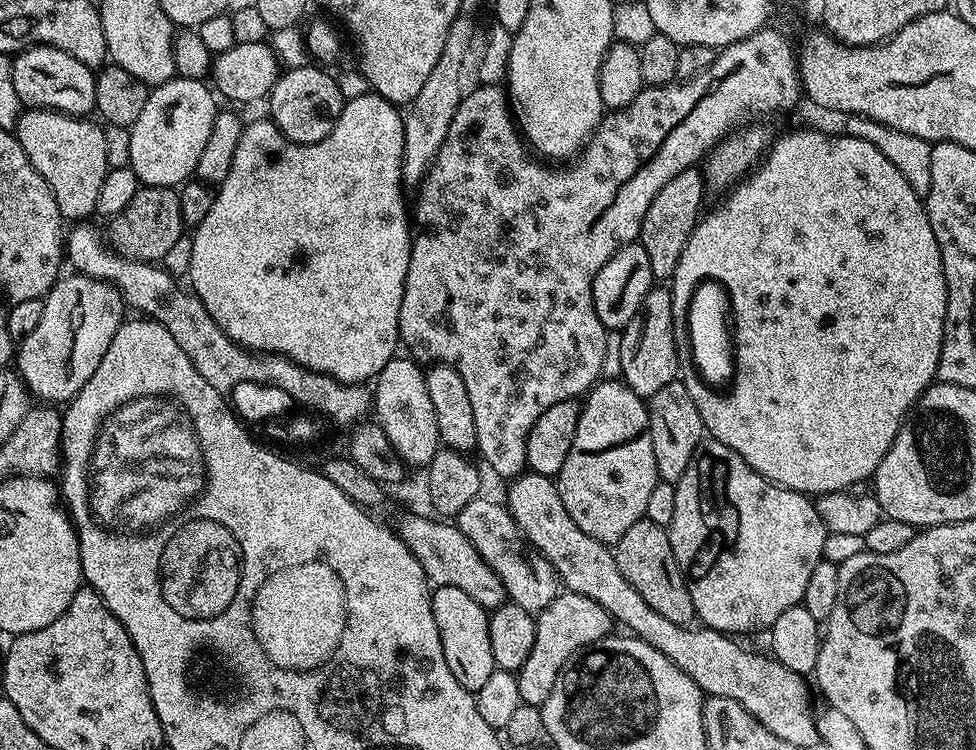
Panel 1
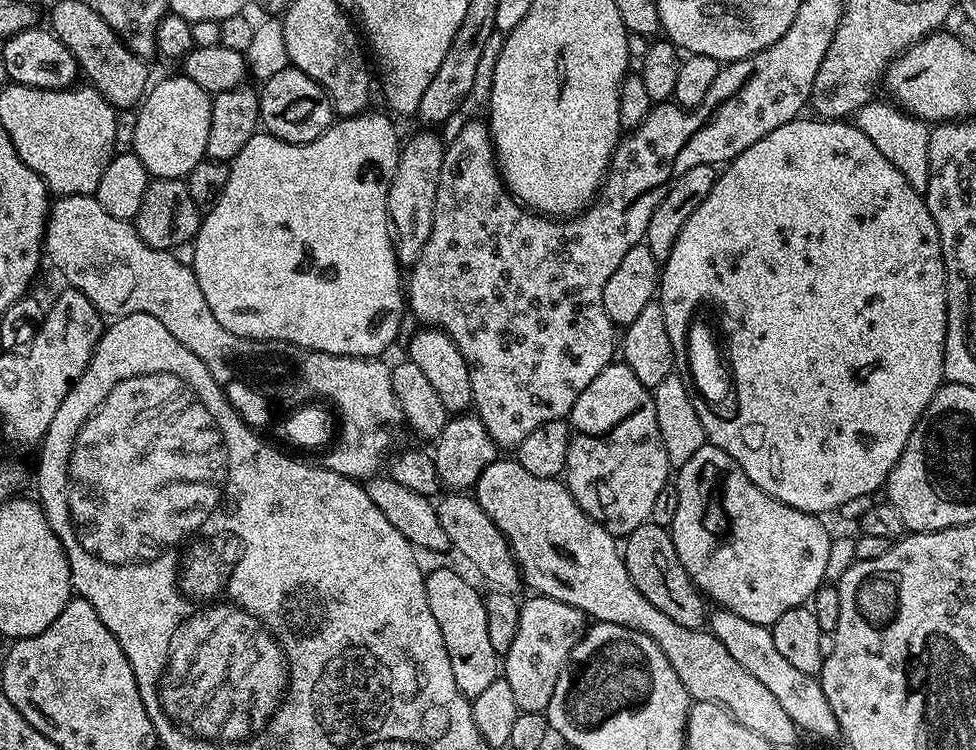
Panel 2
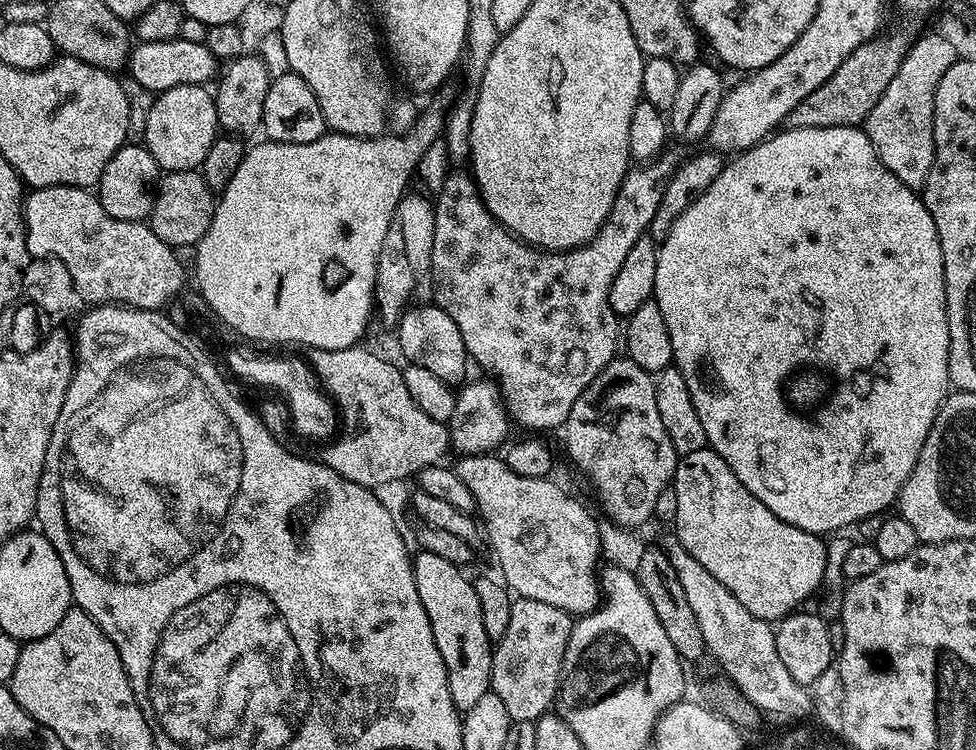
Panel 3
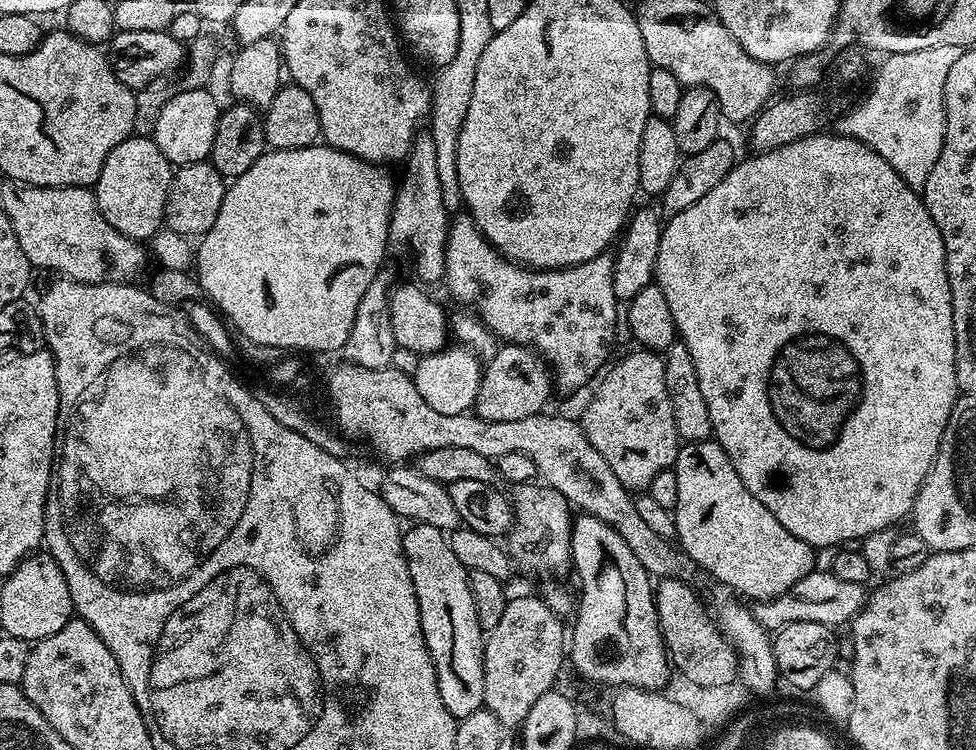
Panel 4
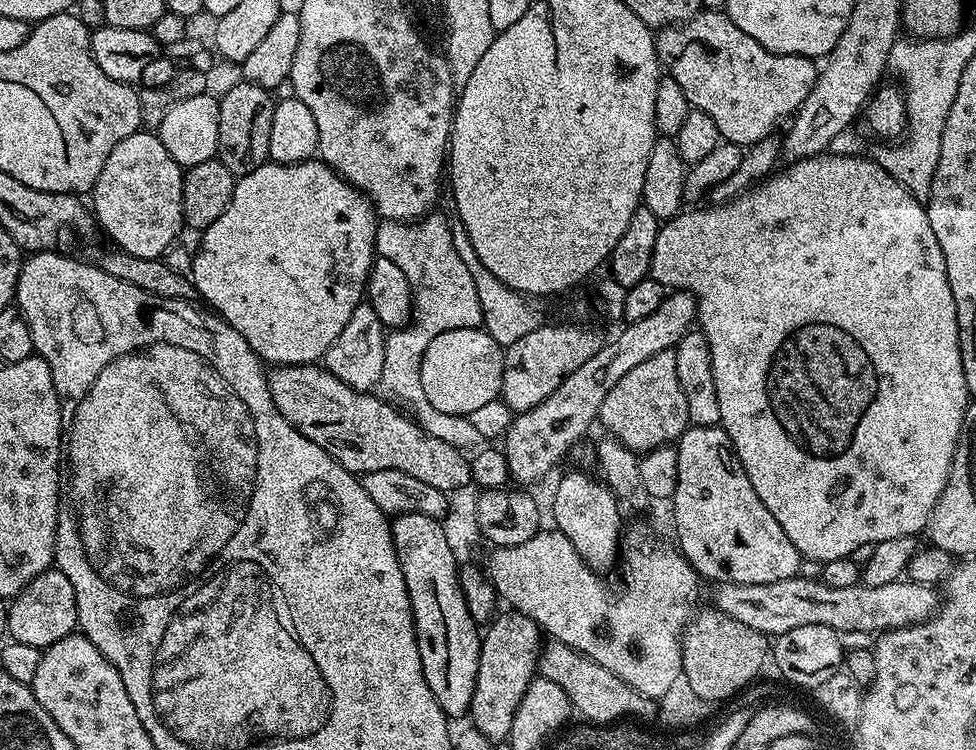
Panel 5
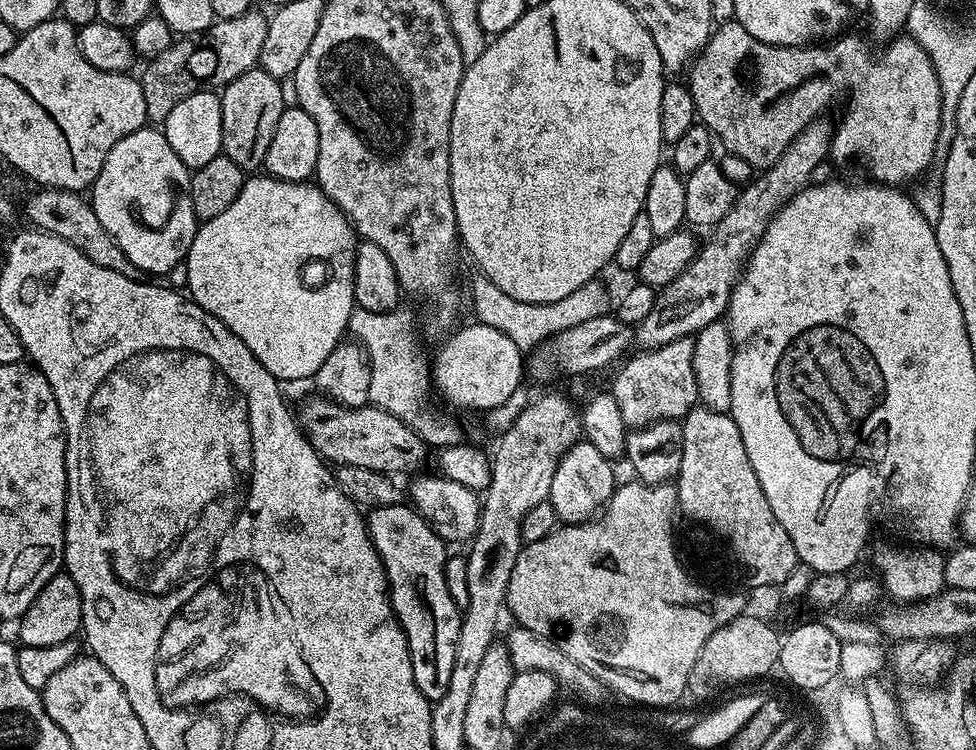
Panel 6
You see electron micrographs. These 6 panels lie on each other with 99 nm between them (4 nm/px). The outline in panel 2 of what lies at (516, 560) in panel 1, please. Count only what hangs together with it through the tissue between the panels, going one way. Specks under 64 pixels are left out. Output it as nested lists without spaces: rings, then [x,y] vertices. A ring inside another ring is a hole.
[[[448,494],[445,500],[437,499],[435,506],[438,522],[442,522],[442,530],[446,530],[446,538],[450,538],[452,548],[460,551],[492,586],[500,590],[516,590],[516,587],[521,587],[521,572],[508,540],[475,498],[468,494]]]

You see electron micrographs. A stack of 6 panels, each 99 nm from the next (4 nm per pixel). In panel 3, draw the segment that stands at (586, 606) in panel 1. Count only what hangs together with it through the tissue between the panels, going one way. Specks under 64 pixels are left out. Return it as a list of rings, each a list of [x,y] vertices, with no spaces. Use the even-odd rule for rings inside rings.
[[[521,598],[513,599],[510,610],[510,622],[506,626],[506,634],[495,641],[492,649],[492,682],[490,690],[502,698],[506,705],[506,714],[513,722],[518,720],[537,721],[556,703],[556,692],[560,689],[560,671],[564,665],[566,646],[570,642],[573,617],[563,612],[558,606],[550,603],[532,601]]]

